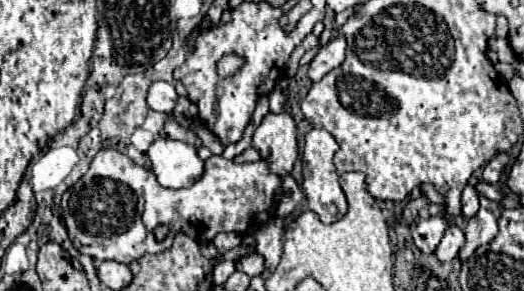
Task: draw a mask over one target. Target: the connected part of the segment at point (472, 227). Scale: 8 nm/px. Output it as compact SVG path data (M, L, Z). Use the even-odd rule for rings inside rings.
M479 196L479 200L481 200L479 212L467 222L467 228L465 228L467 242L459 252L461 260L467 260L479 246L491 242L497 234L497 220L501 216L501 206L485 196Z

